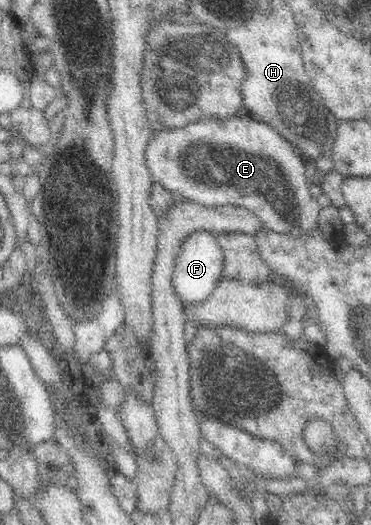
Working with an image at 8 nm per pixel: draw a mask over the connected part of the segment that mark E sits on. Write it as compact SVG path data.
M244 113L237 114L233 118L203 118L203 120L194 120L186 126L179 129L160 131L153 133L149 138L144 154L146 165L148 166L151 178L153 181L161 183L172 194L181 194L188 201L193 201L208 207L233 205L239 208L244 208L255 215L255 218L262 224L263 227L269 230L279 231L279 233L301 234L304 236L306 232L318 226L318 218L320 207L317 204L316 198L309 191L311 182L307 179L307 160L303 154L295 146L291 145L273 126L268 122L253 118L247 118Z

